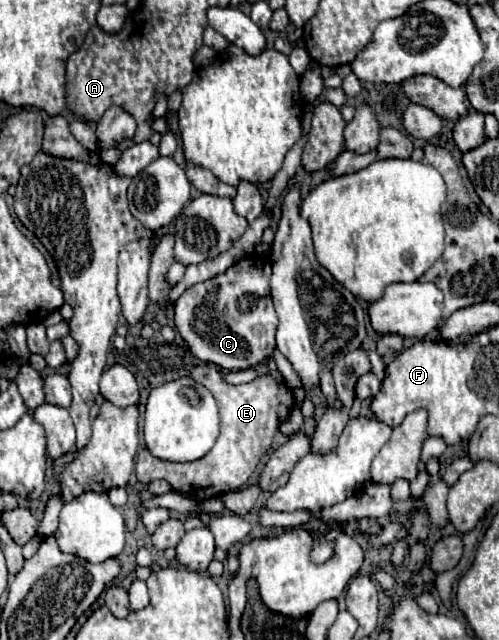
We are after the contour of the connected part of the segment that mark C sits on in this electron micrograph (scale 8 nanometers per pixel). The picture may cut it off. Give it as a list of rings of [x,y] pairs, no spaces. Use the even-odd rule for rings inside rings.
[[[252,254],[234,266],[230,266],[224,274],[218,274],[206,282],[190,286],[176,302],[176,330],[188,344],[188,350],[194,358],[202,362],[216,364],[224,370],[246,370],[264,360],[268,360],[276,348],[274,332],[276,332],[276,312],[270,298],[270,260],[266,254]]]

